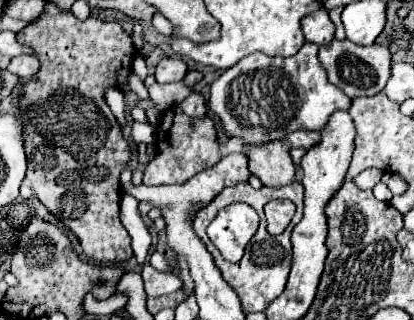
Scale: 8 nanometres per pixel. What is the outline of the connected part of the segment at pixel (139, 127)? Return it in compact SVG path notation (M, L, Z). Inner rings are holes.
M133 122L133 126L131 126L131 136L135 138L137 144L155 144L157 136L153 132L155 132L155 128L147 122Z

